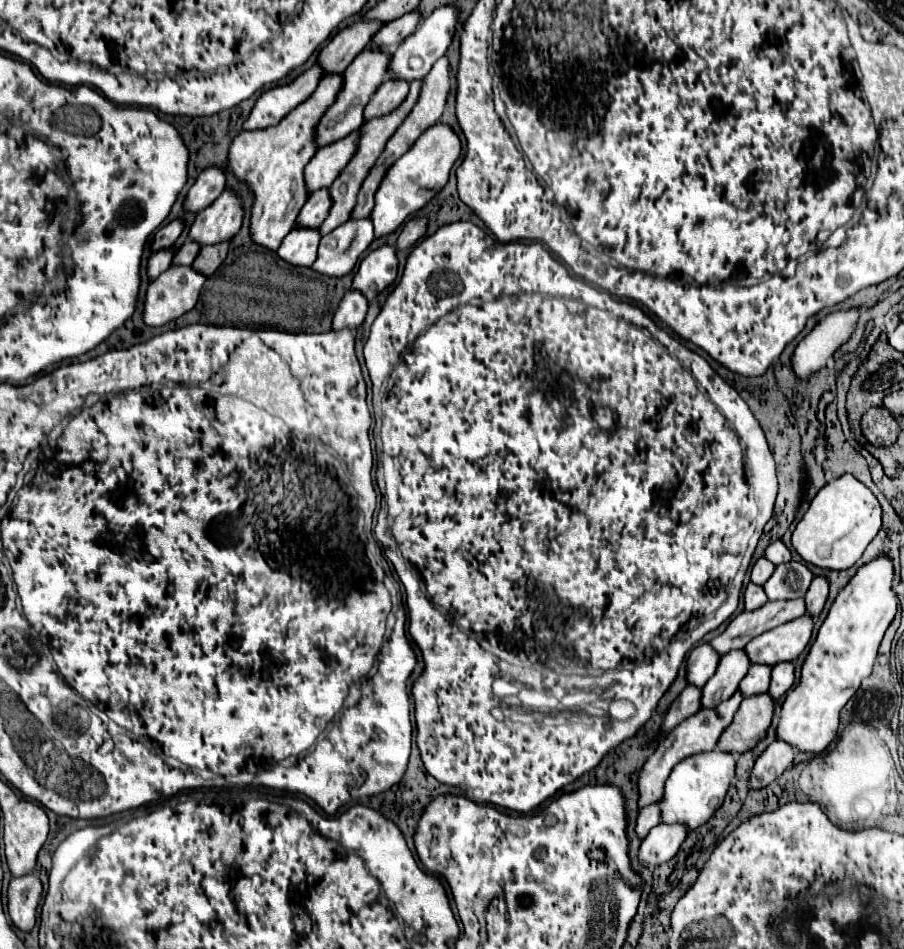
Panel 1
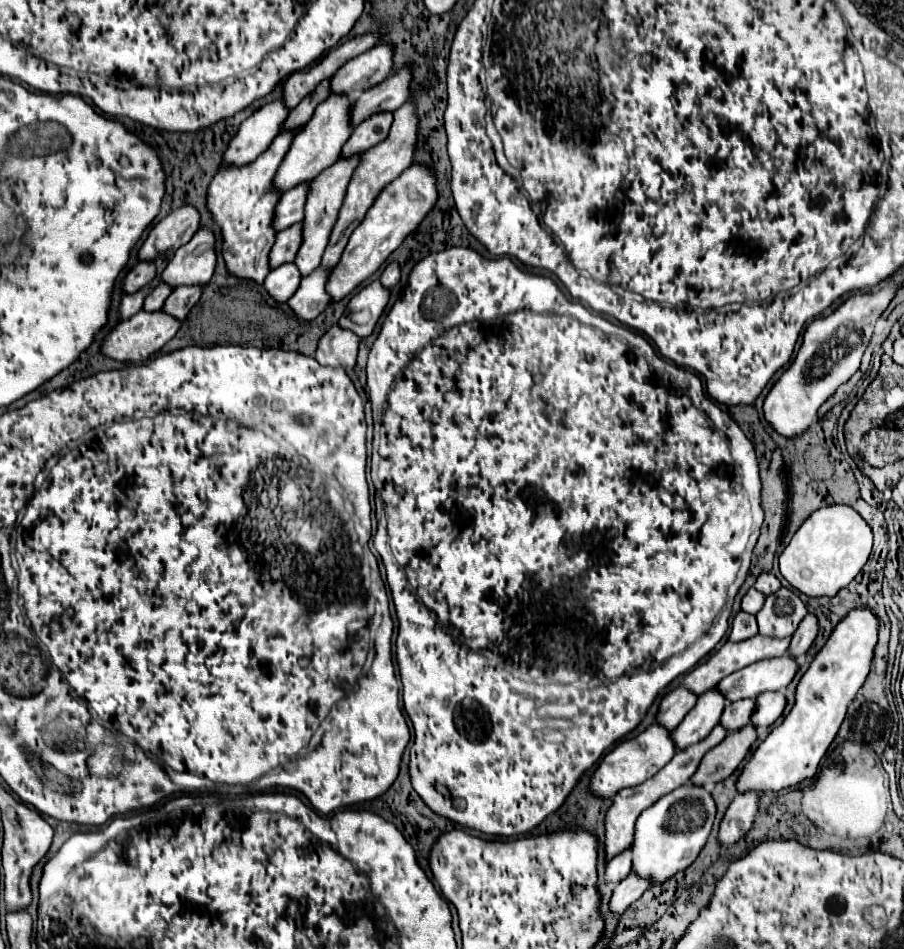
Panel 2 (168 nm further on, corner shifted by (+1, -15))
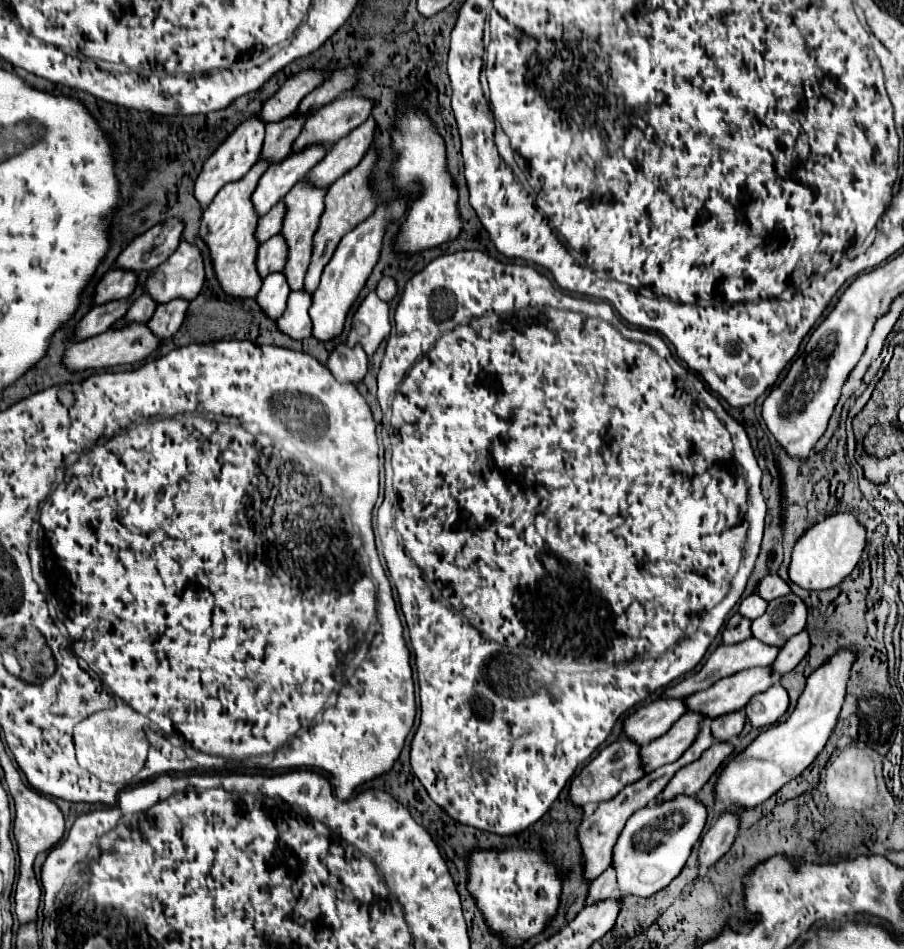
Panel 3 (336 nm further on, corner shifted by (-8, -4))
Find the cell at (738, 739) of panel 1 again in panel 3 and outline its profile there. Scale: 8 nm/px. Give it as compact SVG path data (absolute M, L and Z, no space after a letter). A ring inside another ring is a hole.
M715 742L709 750L703 752L703 756L695 762L691 762L689 766L681 768L671 782L667 784L667 788L657 796L655 802L667 802L677 798L679 794L685 796L693 796L697 794L703 784L711 778L711 774L721 766L721 762L733 752L733 746L729 746L727 742Z

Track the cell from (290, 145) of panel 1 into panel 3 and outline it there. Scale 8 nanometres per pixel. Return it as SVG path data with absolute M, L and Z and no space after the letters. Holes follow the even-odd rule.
M259 160L241 180L225 184L209 208L203 212L201 226L199 226L199 236L209 248L209 258L213 264L215 278L221 286L221 290L231 296L233 300L247 300L255 298L257 292L261 290L261 278L255 268L255 254L257 254L257 240L255 240L255 228L257 228L257 214L251 204L251 194L261 178L261 174L267 170L269 162Z

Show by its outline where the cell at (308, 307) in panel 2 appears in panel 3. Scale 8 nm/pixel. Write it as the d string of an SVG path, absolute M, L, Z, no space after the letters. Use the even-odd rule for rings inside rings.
M305 290L291 292L287 308L283 316L277 320L279 332L289 336L291 340L305 340L311 336L311 320L309 320L311 296Z

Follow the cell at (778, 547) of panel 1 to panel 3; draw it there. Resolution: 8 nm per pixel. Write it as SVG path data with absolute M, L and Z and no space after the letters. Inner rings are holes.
M777 574L765 576L757 588L757 594L763 596L763 600L767 600L767 602L771 602L779 596L785 596L787 592L789 592L789 584L785 580L781 580Z

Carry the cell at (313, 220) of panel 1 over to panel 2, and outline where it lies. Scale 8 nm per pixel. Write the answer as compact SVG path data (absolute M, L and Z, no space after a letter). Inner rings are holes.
M302 223L288 227L276 235L276 243L270 253L270 269L280 267L282 263L290 263L296 259L296 253L302 245Z

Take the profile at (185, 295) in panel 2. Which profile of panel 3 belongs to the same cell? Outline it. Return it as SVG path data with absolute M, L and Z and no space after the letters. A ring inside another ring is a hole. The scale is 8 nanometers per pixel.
M171 300L171 304L161 304L155 310L155 316L147 322L147 328L151 328L151 332L155 332L155 336L159 336L159 340L167 340L171 338L187 312L189 302L185 300Z

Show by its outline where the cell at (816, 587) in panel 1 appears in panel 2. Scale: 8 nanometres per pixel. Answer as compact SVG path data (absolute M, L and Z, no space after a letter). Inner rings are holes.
M808 613L802 619L802 623L798 625L796 633L792 635L792 643L790 643L790 649L788 649L790 655L794 655L794 657L804 655L808 651L808 647L812 645L816 635L818 635L818 619L816 619L814 613Z

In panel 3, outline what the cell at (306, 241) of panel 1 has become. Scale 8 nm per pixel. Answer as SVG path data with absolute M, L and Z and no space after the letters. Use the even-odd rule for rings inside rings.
M277 272L263 280L263 288L259 290L255 300L261 308L261 312L269 320L277 320L287 306L287 296L289 296L289 286L285 282L285 276L281 272Z

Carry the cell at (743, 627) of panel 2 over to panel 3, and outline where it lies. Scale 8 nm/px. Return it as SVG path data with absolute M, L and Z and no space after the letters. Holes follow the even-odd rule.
M733 614L733 616L727 620L727 624L725 624L723 632L721 632L723 644L739 644L739 642L751 638L749 626L751 626L751 620L747 620L747 618L739 616L739 614Z

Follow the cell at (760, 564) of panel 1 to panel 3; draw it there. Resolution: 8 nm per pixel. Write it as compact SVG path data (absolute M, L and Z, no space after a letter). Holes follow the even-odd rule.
M751 594L751 596L747 596L747 598L739 604L739 614L741 614L743 618L755 620L757 616L761 616L761 614L765 612L765 608L767 608L765 600L763 600L761 596L757 596L757 594Z

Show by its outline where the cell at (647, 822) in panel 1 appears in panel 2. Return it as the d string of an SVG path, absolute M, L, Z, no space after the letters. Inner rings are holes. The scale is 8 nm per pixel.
M626 849L626 851L622 851L622 855L616 855L614 859L610 859L608 869L606 869L606 879L612 885L620 883L630 873L630 869L632 869L632 855L634 853L630 849Z

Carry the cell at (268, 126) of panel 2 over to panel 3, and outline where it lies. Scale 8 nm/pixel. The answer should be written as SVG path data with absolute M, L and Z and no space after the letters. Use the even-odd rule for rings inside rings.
M251 116L239 128L235 128L235 132L211 154L211 158L203 164L203 170L197 176L195 190L193 190L197 202L201 204L201 210L207 210L207 206L211 204L211 200L215 198L215 194L227 182L235 182L235 180L243 178L249 172L249 168L259 160L259 150L263 146L263 136L265 136L265 124L257 116Z

